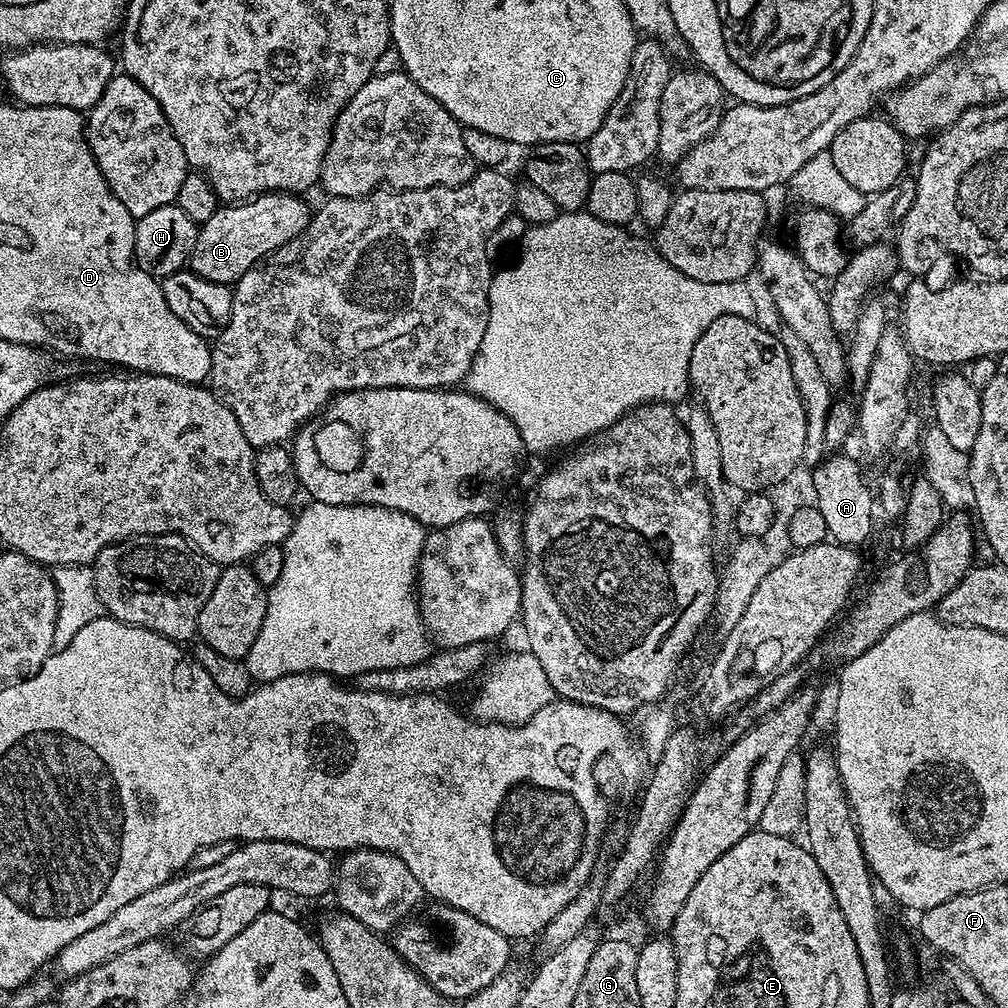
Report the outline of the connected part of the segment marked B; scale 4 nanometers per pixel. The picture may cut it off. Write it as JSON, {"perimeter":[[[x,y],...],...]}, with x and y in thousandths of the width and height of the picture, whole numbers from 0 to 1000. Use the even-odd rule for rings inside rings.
{"perimeter":[[[263,190],[261,194],[215,205],[202,222],[190,249],[189,269],[217,282],[233,283],[252,263],[259,261],[284,240],[297,238],[306,226],[308,205],[288,190]]]}

